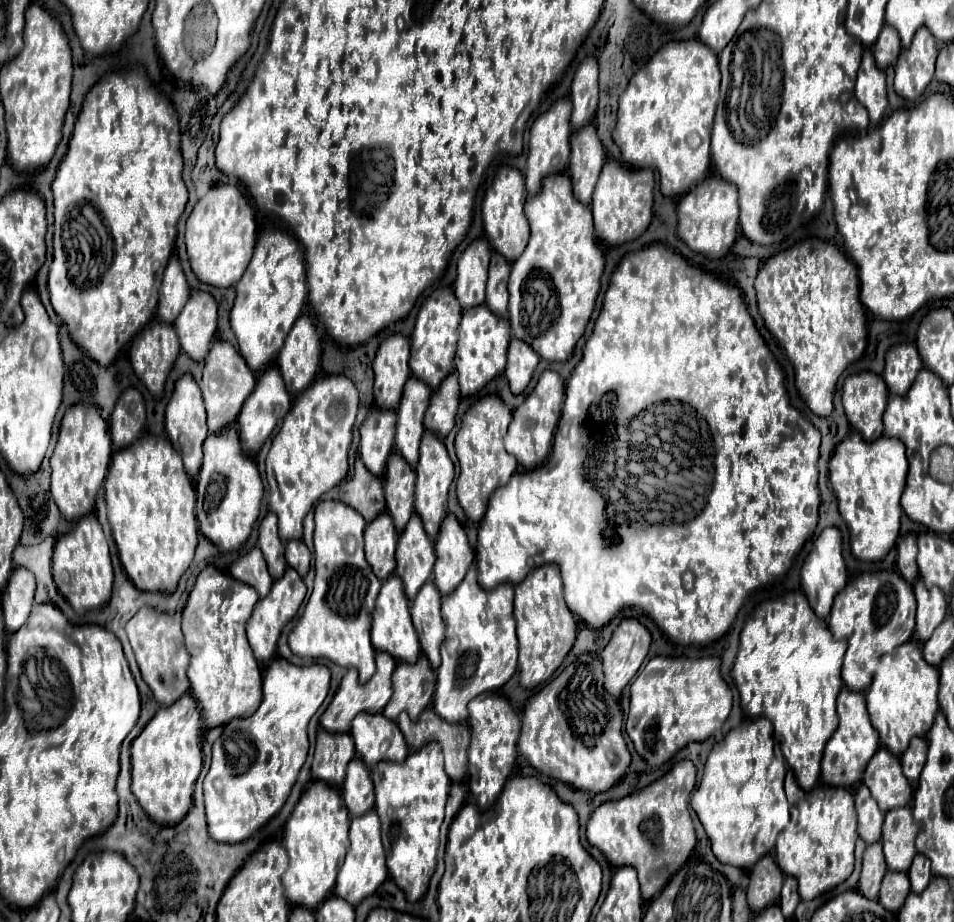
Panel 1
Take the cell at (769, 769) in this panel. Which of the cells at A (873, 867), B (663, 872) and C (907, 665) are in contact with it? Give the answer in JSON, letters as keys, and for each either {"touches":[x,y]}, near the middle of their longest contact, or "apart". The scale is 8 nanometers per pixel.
{"A":"apart","B":{"touches":[690,799]},"C":"apart"}

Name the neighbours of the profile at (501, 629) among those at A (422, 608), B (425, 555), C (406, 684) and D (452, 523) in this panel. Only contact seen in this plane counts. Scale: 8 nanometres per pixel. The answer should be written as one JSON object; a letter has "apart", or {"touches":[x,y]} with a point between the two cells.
{"A":{"touches":[442,617]},"B":"apart","C":{"touches":[434,687]},"D":{"touches":[460,581]}}

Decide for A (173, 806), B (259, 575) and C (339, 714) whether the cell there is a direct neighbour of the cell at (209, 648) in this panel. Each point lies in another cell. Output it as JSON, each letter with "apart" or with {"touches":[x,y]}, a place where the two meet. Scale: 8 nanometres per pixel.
{"A":{"touches":[197,707]},"B":{"touches":[244,582]},"C":"apart"}

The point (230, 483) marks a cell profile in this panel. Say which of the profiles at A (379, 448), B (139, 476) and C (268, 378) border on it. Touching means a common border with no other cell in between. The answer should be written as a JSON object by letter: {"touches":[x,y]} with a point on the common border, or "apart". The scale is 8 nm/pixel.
{"A":"apart","B":{"touches":[195,506]},"C":{"touches":[241,440]}}

